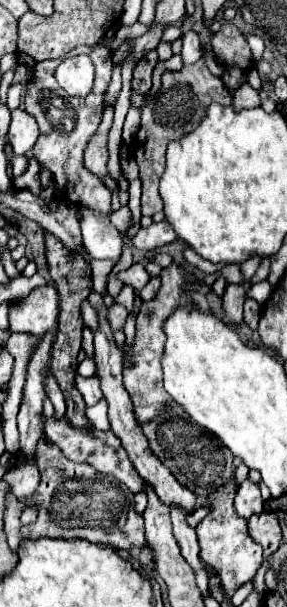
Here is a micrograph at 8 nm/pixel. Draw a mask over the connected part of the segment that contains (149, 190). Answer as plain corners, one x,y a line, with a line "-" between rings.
200,59
194,65
184,65
180,71
164,71
162,87
154,99
144,101
144,97
138,91
134,91
130,95
130,101
134,107
140,107
140,129
134,141
134,159
138,163
140,181
142,181
142,215
152,217
154,213
162,211
162,197
158,193
158,183
166,169
168,143
178,141
190,131
194,131
194,127
198,127
200,121
204,119
204,113
210,103
230,105
232,99
222,79
214,77

